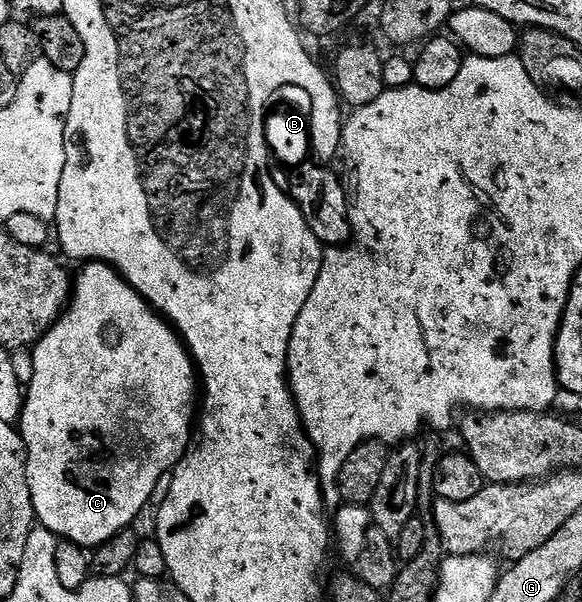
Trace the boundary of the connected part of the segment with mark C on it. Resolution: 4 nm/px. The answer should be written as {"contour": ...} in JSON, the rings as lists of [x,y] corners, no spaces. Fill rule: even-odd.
{"contour":[[[87,261],[73,279],[71,298],[57,322],[34,344],[33,381],[26,384],[21,416],[21,434],[27,450],[27,480],[36,520],[50,534],[60,540],[76,543],[79,547],[94,549],[119,531],[126,531],[143,511],[143,506],[155,495],[155,490],[164,482],[168,473],[187,454],[193,443],[193,424],[197,419],[197,368],[191,354],[183,346],[178,331],[147,302],[137,289],[133,289],[122,275],[107,263]]]}

